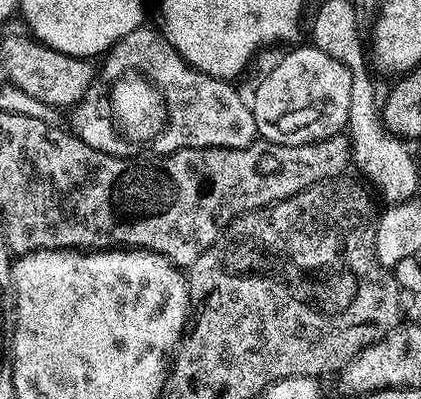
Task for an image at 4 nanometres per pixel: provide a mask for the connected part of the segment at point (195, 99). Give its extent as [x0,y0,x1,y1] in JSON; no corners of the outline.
[98,28,257,155]

